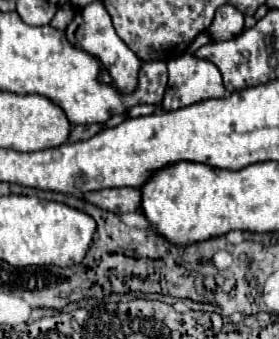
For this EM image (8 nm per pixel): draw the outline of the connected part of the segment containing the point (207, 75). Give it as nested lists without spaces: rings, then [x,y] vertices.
[[[185,53],[167,63],[169,85],[163,97],[163,109],[175,111],[203,99],[219,99],[227,95],[219,69],[203,59]]]

